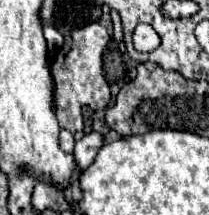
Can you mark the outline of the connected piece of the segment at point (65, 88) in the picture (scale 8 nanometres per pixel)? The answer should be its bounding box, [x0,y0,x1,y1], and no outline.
[52,23,112,133]

